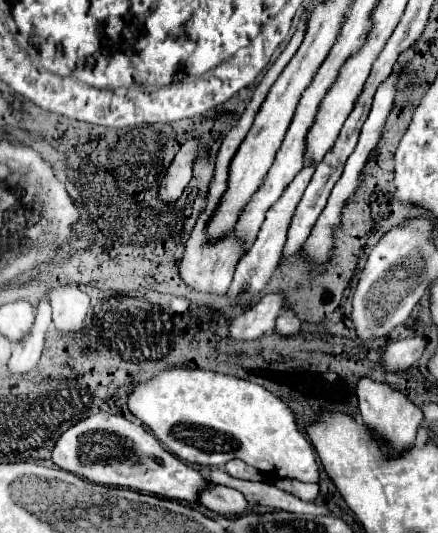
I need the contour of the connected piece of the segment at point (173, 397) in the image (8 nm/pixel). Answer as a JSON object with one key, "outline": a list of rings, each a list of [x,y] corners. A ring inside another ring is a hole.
{"outline":[[[168,369],[158,377],[136,385],[128,397],[128,407],[152,429],[154,437],[168,451],[186,463],[198,463],[202,467],[224,467],[230,459],[238,457],[270,477],[288,477],[308,483],[320,481],[320,467],[314,459],[314,445],[308,439],[304,427],[298,423],[296,413],[282,397],[276,397],[256,383],[204,369]]]}

